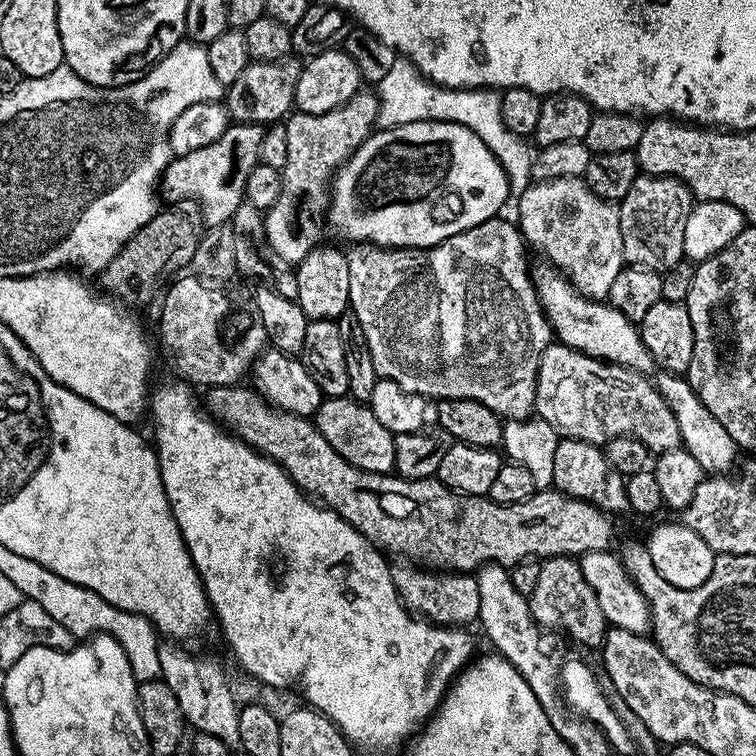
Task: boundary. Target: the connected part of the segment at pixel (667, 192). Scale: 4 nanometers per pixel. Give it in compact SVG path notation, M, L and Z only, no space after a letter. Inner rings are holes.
M639 175L626 193L626 198L618 201L620 225L622 226L622 254L625 265L633 268L650 268L663 274L670 270L679 260L685 259L684 243L686 242L686 218L694 203L692 191L673 176Z

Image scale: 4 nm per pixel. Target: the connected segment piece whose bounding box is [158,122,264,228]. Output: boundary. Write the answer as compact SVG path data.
M229 123L227 130L217 141L211 142L208 146L202 146L198 150L190 150L190 154L178 156L168 161L168 169L160 178L159 191L168 199L168 202L178 200L195 200L200 205L200 215L203 223L208 228L216 227L219 224L227 224L232 219L234 210L245 203L244 191L246 190L246 178L254 170L254 166L260 163L260 147L262 146L262 134L264 128L259 124L237 124Z

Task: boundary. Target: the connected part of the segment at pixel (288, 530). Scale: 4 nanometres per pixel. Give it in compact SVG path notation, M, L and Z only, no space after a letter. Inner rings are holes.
M179 383L168 384L156 392L154 447L160 458L162 486L166 490L170 510L178 522L184 545L187 546L200 581L204 584L204 593L212 606L215 623L220 623L220 632L224 635L229 650L254 679L261 680L272 688L289 688L292 692L301 692L308 699L305 701L317 712L333 720L341 734L357 749L396 748L400 743L403 745L432 719L436 709L440 707L440 701L451 688L452 681L473 659L472 640L464 633L467 631L460 626L429 624L409 612L396 593L392 568L387 564L389 561L385 553L374 547L358 530L354 530L354 526L350 526L350 522L346 522L337 512L331 512L329 508L321 506L315 499L301 492L300 487L273 460L266 458L261 452L255 452L250 445L242 443L237 436L221 427L205 411L201 401L199 404L192 397L193 389L187 383Z

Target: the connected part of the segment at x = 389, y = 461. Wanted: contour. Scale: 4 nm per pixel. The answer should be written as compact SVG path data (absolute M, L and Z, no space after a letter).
M349 395L329 396L318 406L314 422L322 438L326 438L326 442L330 442L330 446L334 446L334 450L338 450L338 454L346 458L346 462L367 472L388 474L395 469L395 435L386 430L386 426L382 426L378 418L374 418L374 410L369 408L367 403L354 400Z

